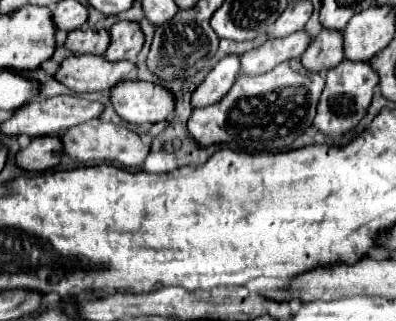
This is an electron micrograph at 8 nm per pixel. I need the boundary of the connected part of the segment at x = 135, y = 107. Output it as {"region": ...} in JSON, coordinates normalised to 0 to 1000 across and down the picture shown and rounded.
{"region":[[[311,246],[280,277],[290,352],[336,389],[417,377],[442,340],[442,302],[402,265]]]}

